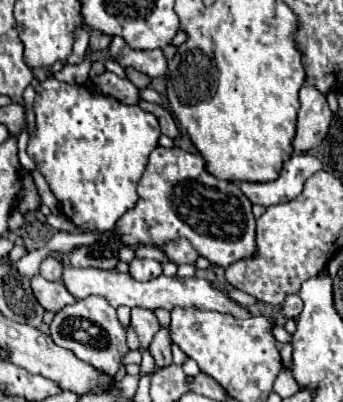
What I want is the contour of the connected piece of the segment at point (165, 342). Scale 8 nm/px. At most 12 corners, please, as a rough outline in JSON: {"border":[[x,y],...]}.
{"border":[[161,326],[149,352],[159,368],[171,364],[171,332]]}

